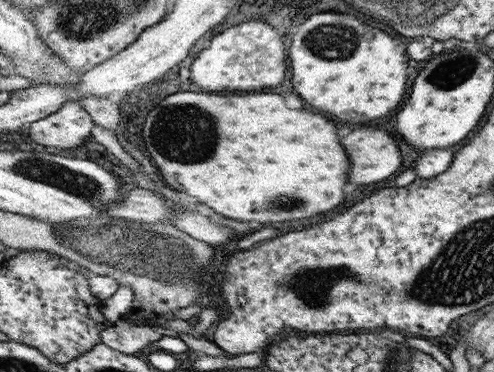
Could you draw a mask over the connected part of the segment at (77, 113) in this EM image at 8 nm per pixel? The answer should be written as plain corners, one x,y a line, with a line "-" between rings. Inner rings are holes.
64,102
56,114
32,124
32,138
40,145
69,151
84,143
94,124
80,103

